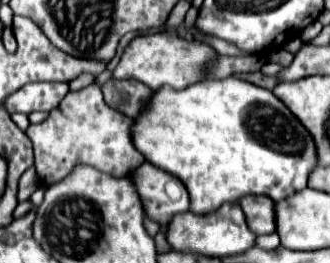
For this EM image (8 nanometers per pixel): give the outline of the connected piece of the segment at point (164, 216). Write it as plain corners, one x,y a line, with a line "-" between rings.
143,161
135,171
129,173
143,209
149,219
159,225
167,225
175,213
189,209
189,195
185,185
171,173

